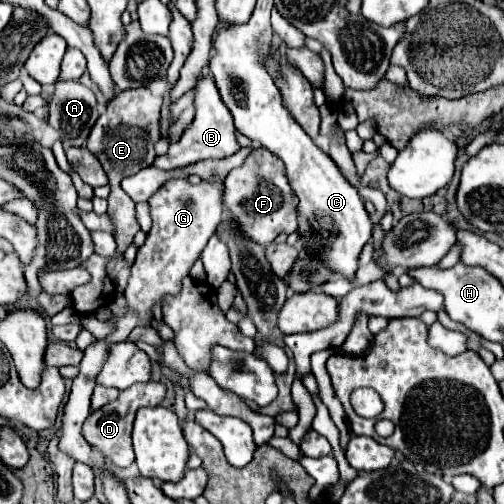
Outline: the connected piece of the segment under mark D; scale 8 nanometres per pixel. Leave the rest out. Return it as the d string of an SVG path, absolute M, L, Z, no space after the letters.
M147 382L147 384L135 384L127 390L123 390L119 394L117 400L113 400L111 404L93 410L89 414L89 418L83 424L83 438L97 448L105 460L117 468L125 468L129 464L135 462L135 454L133 454L133 446L131 446L131 428L133 428L133 420L135 420L135 412L143 406L159 406L161 400L165 396L165 384L161 382Z

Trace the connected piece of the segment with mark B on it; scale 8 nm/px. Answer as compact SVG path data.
M209 74L197 76L193 94L195 94L195 118L193 118L191 126L183 132L183 140L179 140L177 144L171 144L169 154L155 158L153 166L157 166L159 170L173 170L173 168L187 166L187 164L193 164L193 162L199 162L205 158L225 158L225 156L235 154L241 148L235 140L235 126L233 126L231 112L221 102L217 86Z

